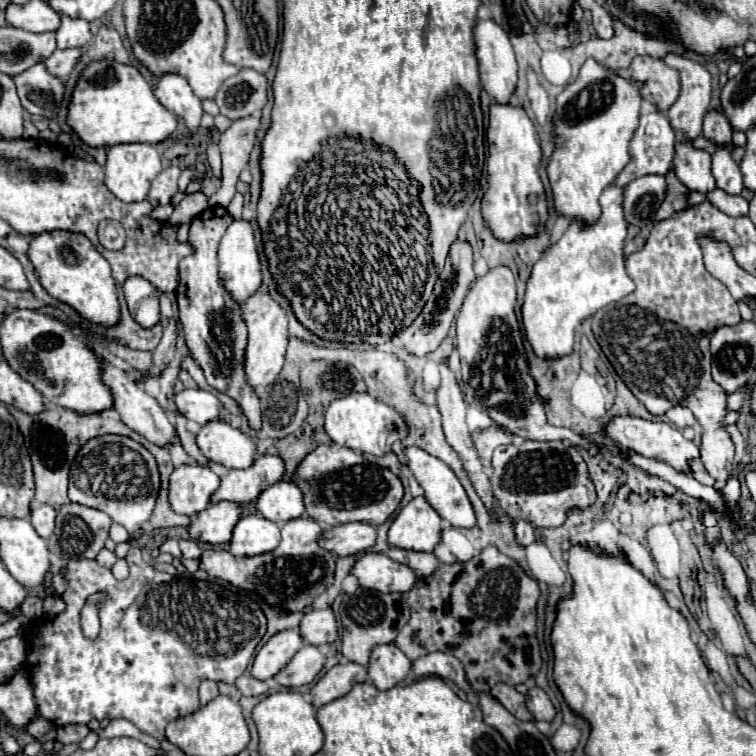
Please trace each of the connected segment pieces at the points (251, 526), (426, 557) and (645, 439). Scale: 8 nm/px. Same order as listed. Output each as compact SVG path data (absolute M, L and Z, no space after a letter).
M250 514L238 520L230 540L230 554L234 558L256 556L270 552L280 542L280 528L278 524L262 518L260 514Z
M388 548L386 550L386 556L400 562L400 564L406 564L408 568L412 568L416 572L416 576L420 578L426 578L430 576L436 568L438 568L438 560L434 554L428 554L428 552L414 552L414 550L402 550L402 548Z
M614 416L612 422L606 426L606 434L618 446L634 450L634 452L638 452L642 456L648 456L648 458L664 460L670 466L674 466L678 472L684 472L688 462L692 458L700 456L698 446L692 440L686 440L678 428L674 428L666 422L650 422L650 420L636 418L636 416Z

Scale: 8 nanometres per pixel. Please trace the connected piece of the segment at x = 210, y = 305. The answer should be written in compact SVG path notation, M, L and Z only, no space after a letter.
M204 210L198 218L192 220L188 242L192 244L192 254L180 262L180 284L176 290L176 302L180 310L180 322L184 328L186 346L198 366L204 370L204 376L212 388L234 398L248 418L252 430L262 428L262 416L258 406L258 396L250 386L246 386L242 354L246 346L246 324L242 322L240 306L222 290L218 282L218 242L222 240L226 228L230 226L232 216L216 216L216 212Z

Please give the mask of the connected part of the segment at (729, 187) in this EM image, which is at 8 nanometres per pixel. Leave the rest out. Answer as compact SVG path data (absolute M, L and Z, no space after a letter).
M720 146L712 156L712 176L716 180L716 186L728 194L740 194L742 192L742 174L738 174L738 164L730 156L732 148Z

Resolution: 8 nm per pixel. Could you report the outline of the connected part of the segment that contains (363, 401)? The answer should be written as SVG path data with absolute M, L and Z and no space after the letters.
M366 392L348 394L344 398L334 400L326 410L324 430L334 444L342 448L352 448L352 450L360 450L366 454L374 454L374 456L384 456L392 452L392 444L398 438L406 438L408 434L408 426L404 418L394 408L386 406L384 402L370 398Z

